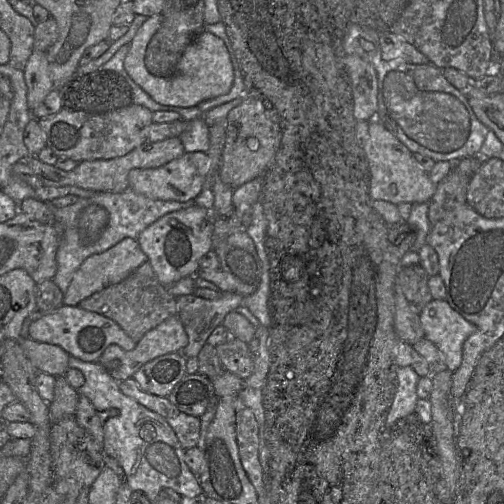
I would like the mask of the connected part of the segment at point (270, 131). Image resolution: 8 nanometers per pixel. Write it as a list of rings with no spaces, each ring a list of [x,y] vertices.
[[[244,97],[242,103],[234,107],[225,118],[225,141],[221,155],[221,166],[219,177],[224,184],[235,189],[259,176],[271,164],[281,143],[282,129],[280,127],[280,117],[275,108],[267,109],[263,101],[266,97]]]

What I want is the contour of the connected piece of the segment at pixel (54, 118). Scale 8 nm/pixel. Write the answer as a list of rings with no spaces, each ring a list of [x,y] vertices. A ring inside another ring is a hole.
[[[131,104],[106,113],[89,113],[62,108],[57,113],[38,120],[46,136],[46,146],[58,158],[77,162],[111,159],[123,156],[145,142],[146,127],[152,123],[152,111]]]

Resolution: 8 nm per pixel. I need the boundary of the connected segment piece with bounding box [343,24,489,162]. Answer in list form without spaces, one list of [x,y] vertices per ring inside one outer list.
[[[351,24],[347,28],[343,47],[346,55],[357,55],[374,67],[378,78],[377,119],[412,153],[428,156],[435,162],[457,162],[462,158],[479,154],[489,129],[476,117],[466,93],[455,88],[444,77],[442,69],[431,63],[411,64],[384,60],[378,39],[373,39],[358,24]]]

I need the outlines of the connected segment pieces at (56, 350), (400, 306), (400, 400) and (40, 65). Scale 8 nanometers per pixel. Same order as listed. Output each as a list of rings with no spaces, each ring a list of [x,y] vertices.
[[[21,337],[21,348],[38,372],[64,376],[70,355],[61,347]]]
[[[398,284],[395,286],[394,327],[400,340],[411,345],[425,338],[419,314],[411,308]]]
[[[399,367],[397,370],[398,388],[386,423],[391,426],[396,420],[415,411],[419,399],[417,384],[420,376],[410,367]]]
[[[33,50],[23,73],[27,86],[27,104],[32,111],[54,89],[48,69],[47,53]]]

